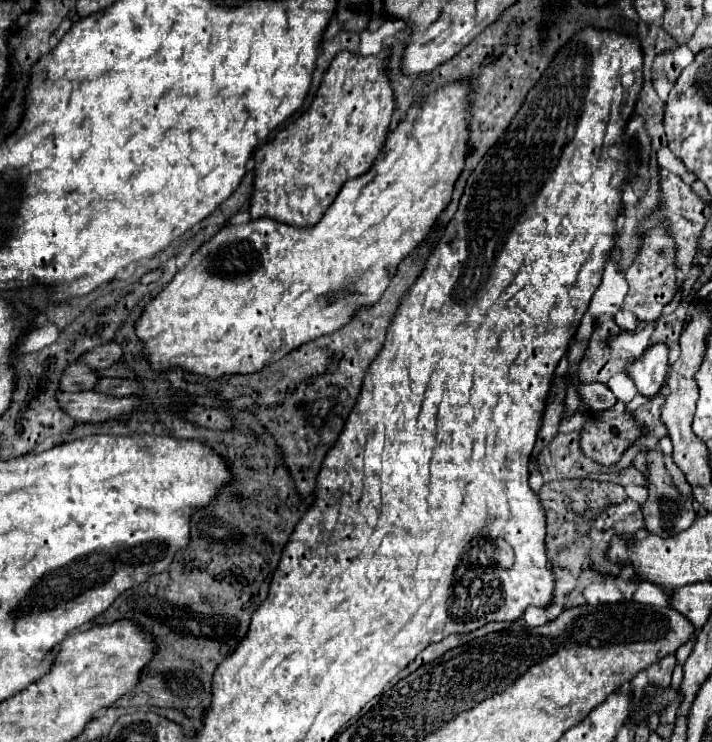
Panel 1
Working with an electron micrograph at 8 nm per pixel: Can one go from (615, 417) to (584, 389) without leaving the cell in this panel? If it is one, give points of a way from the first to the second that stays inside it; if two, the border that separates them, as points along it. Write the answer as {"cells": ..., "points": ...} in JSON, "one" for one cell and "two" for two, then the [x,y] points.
{"cells":"two","points":[[586,410],[594,412],[603,412],[604,410],[609,410],[611,407],[614,407],[619,401]]}

